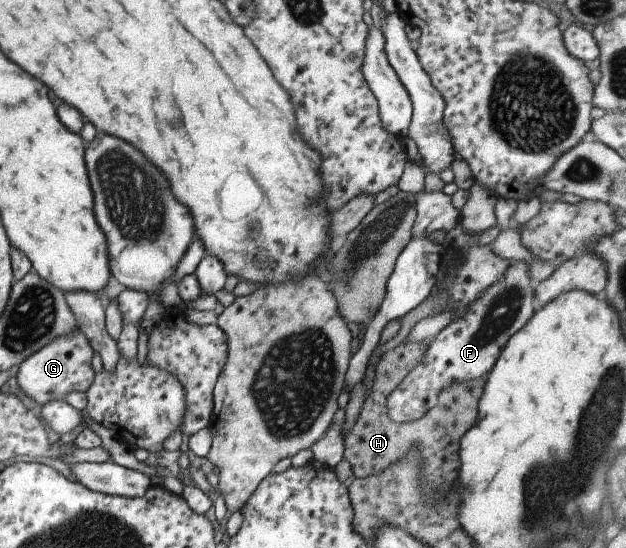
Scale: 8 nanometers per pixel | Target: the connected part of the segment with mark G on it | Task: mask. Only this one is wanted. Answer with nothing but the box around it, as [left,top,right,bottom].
[16,327,96,406]

